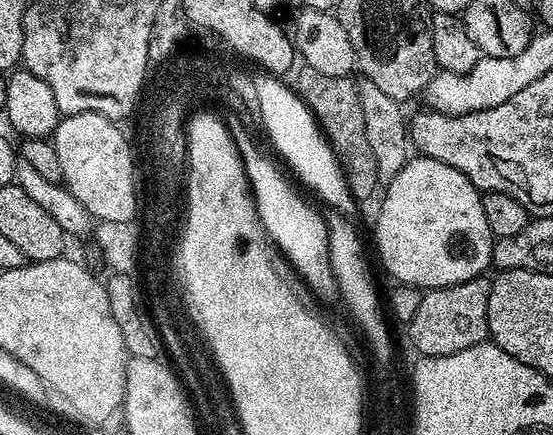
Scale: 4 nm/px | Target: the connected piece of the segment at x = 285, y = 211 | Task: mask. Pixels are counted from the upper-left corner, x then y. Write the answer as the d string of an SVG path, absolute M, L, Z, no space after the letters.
M238 136L233 140L241 155L244 172L248 176L249 188L256 202L257 213L268 239L276 247L279 246L280 253L285 258L293 256L289 264L295 272L298 270L309 272L303 275L311 280L309 284L317 288L325 288L325 290L316 290L316 292L336 297L338 285L336 276L331 271L330 256L328 256L328 230L322 213L311 209L297 194L280 170L260 152L258 142L250 142Z

